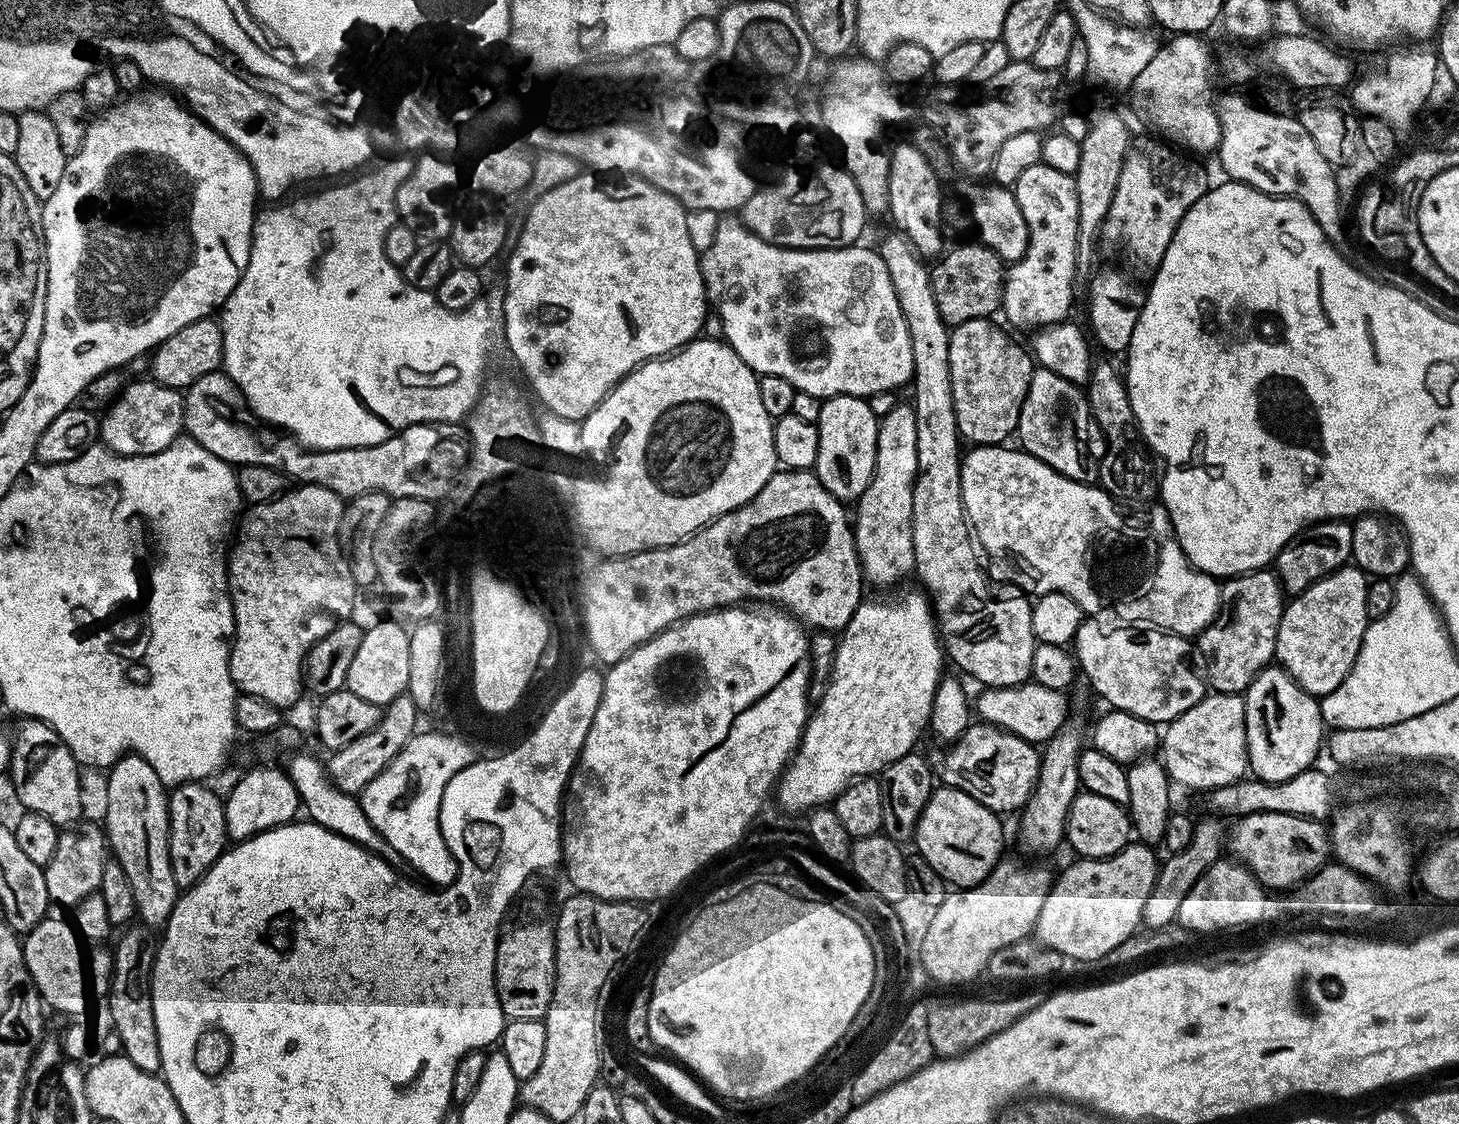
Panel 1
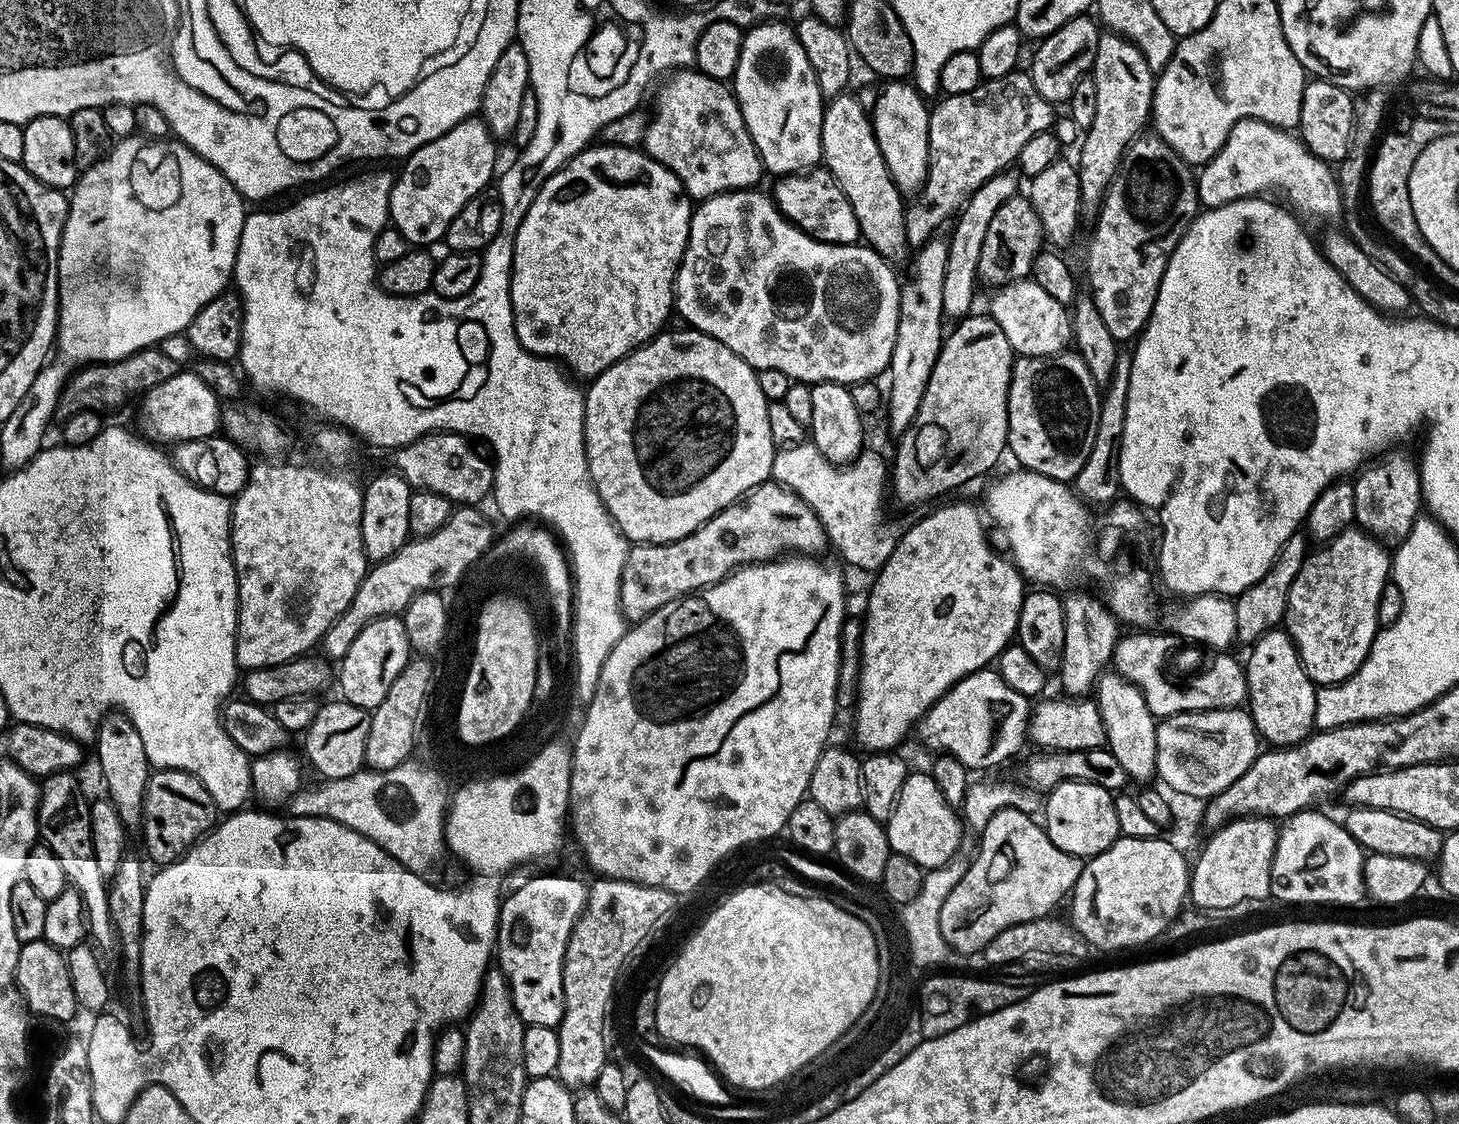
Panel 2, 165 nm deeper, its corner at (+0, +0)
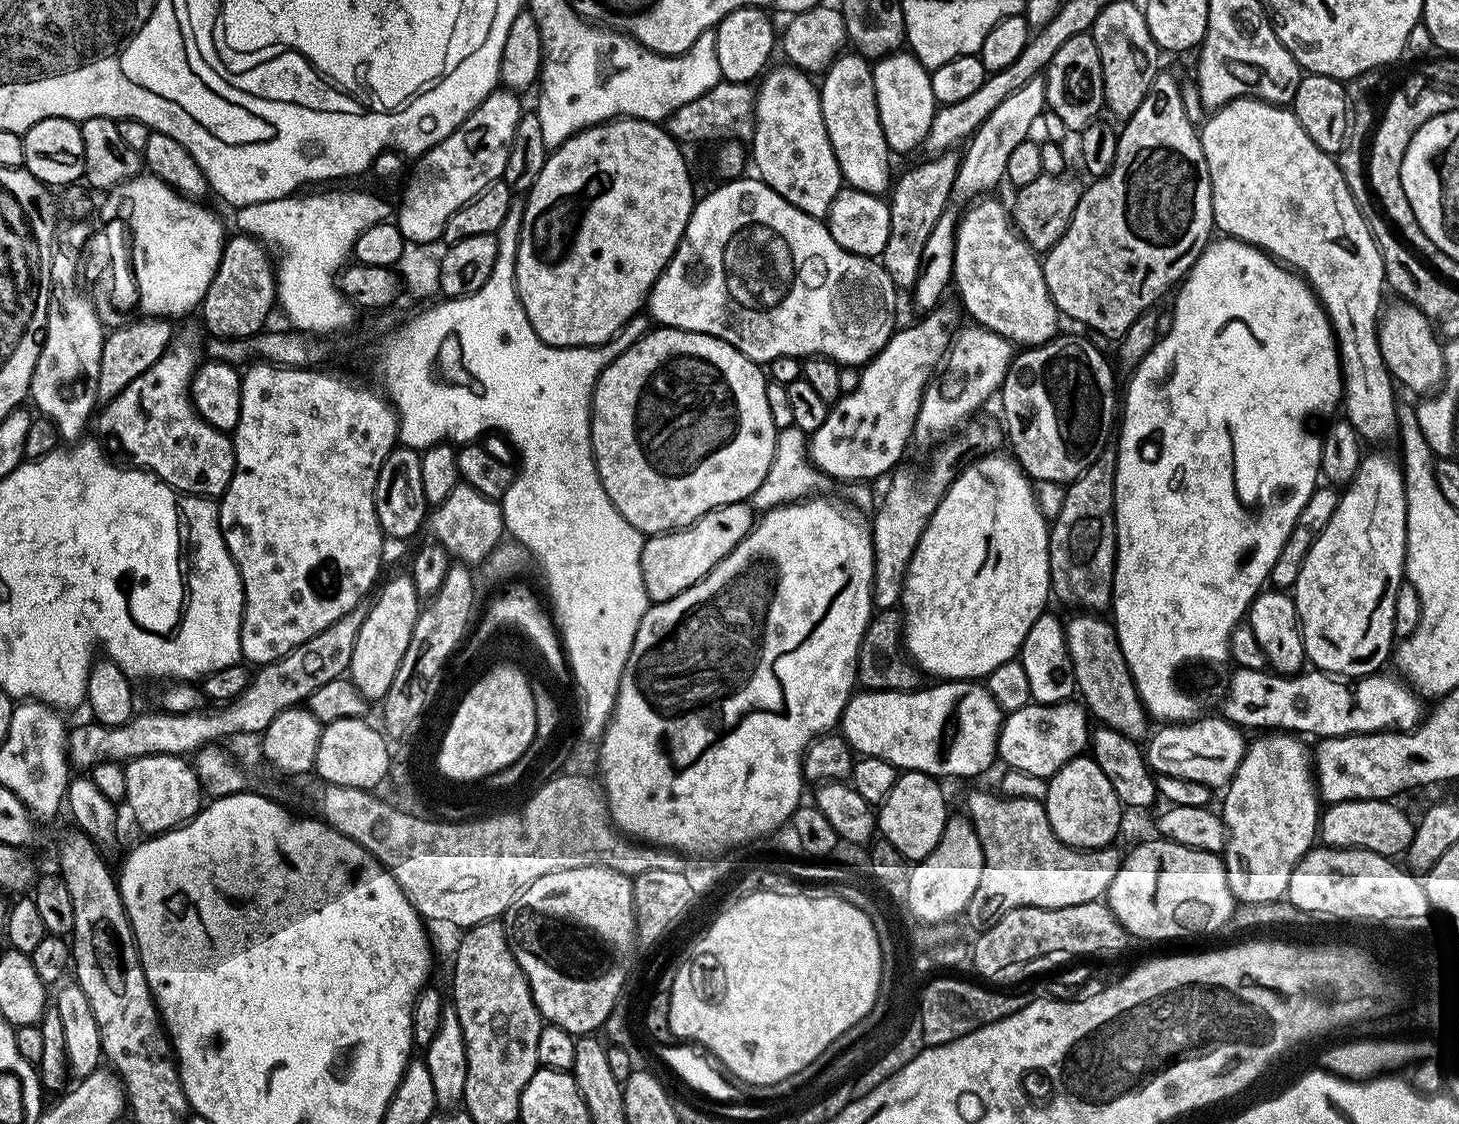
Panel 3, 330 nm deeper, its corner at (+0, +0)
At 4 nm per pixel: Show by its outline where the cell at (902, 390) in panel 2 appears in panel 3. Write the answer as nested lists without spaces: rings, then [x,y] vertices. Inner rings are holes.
[[[1037,78],[1026,82],[998,110],[978,126],[978,130],[967,141],[962,155],[958,160],[956,177],[952,183],[952,194],[948,204],[942,210],[934,230],[930,230],[930,238],[926,238],[926,246],[922,246],[922,262],[920,273],[916,279],[916,287],[911,289],[910,296],[916,299],[920,310],[931,310],[945,299],[944,291],[952,284],[952,267],[954,266],[954,246],[956,245],[956,227],[960,224],[962,206],[977,198],[983,197],[991,188],[996,188],[1006,180],[1006,161],[1010,153],[1024,140],[1033,135],[1032,123],[1036,124],[1046,111],[1044,99],[1046,90],[1043,79]],[[968,148],[968,149],[967,149]],[[968,200],[968,201],[967,201]]]

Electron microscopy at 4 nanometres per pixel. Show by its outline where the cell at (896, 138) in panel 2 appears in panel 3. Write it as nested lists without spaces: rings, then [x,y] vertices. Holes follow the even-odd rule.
[[[901,50],[875,61],[872,64],[872,77],[878,102],[878,118],[882,122],[882,134],[886,134],[889,149],[893,153],[919,149],[930,130],[930,122],[934,122],[938,107],[929,69],[921,66],[911,51]]]

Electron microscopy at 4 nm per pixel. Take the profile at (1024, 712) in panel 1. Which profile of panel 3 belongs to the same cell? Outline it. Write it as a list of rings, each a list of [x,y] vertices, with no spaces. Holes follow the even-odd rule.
[[[974,680],[936,682],[932,689],[921,687],[914,692],[857,691],[840,715],[839,731],[853,753],[873,756],[890,762],[898,770],[924,772],[928,776],[980,776],[992,763],[996,764],[997,744],[1002,713],[987,687]]]

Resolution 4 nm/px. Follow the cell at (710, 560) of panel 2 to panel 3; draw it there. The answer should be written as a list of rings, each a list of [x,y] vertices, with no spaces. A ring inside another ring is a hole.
[[[741,502],[710,510],[687,528],[674,528],[670,532],[649,535],[640,559],[642,582],[646,586],[649,601],[652,604],[666,602],[706,578],[706,574],[710,574],[710,570],[714,570],[714,566],[718,566],[718,562],[722,562],[722,558],[726,558],[726,554],[730,554],[730,550],[734,550],[734,546],[738,546],[738,542],[742,542],[742,538],[746,538],[753,527],[754,509],[751,503]]]

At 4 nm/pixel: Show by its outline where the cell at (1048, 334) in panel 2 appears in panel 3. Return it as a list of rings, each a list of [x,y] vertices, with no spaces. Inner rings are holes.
[[[980,198],[971,206],[963,209],[960,224],[956,227],[956,245],[954,246],[954,266],[952,284],[960,291],[959,303],[963,311],[973,316],[981,328],[989,328],[994,334],[1005,336],[1016,346],[1035,346],[1044,344],[1057,335],[1056,328],[1062,323],[1062,317],[1056,311],[1046,290],[1044,266],[1041,257],[1020,237],[1012,222],[1009,209],[1004,208],[992,198]]]

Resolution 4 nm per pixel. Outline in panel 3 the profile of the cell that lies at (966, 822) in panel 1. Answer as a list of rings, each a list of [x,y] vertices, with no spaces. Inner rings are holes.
[[[901,771],[894,782],[894,790],[884,799],[878,808],[878,832],[883,839],[904,855],[909,862],[924,860],[934,846],[938,846],[938,838],[942,838],[942,830],[948,821],[950,809],[944,805],[944,792],[940,789],[941,781],[924,772]]]

